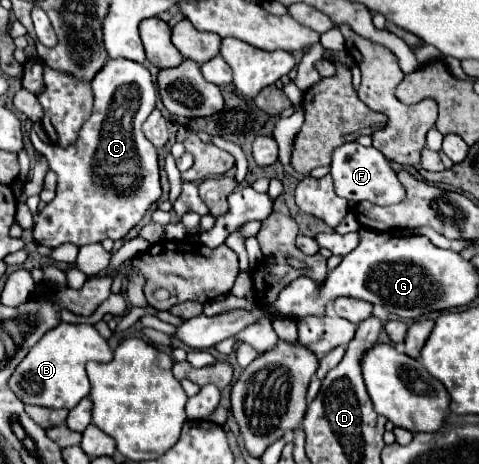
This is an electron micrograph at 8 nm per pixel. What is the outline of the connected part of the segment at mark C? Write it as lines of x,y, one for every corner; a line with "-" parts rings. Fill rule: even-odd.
107,58
105,66
103,66
103,68
95,74
95,78
93,78
93,96
95,96
93,114
91,114
91,118
85,122
85,126
81,128
79,140
77,140
73,146
69,146
69,148
59,148
59,146
55,146
55,144
43,144
34,130
31,129
30,131
29,137
31,142
33,142
33,147
37,148
37,150
47,158
49,168
57,174
57,196
35,216
35,228
33,228
33,240
35,240
35,244
43,244
43,246
53,246
53,248
57,248
57,246
61,246
63,242
71,242
71,244
77,244
77,246
85,246
85,244
101,242
101,240
105,240
105,238
119,240
119,238
127,236
133,226
139,224
139,220
141,220
143,214
149,210
149,206
151,206
153,202
157,202
157,198
161,196
157,150
155,150
155,146
153,146
153,144
143,136
143,132
141,132
141,124
143,124
145,118
155,110
155,100
157,100
157,98
155,98
155,86
153,86
153,80
151,80
149,70
147,70
143,64
137,64
137,62
133,62
133,60
125,60
125,58
113,60
113,58

